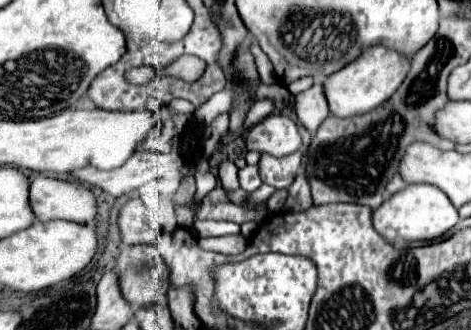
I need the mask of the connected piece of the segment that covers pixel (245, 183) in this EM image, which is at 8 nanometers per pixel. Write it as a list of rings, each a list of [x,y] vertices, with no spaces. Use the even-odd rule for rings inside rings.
[[[247,165],[247,167],[243,167],[243,169],[239,169],[239,187],[243,189],[243,191],[247,191],[247,193],[251,193],[251,191],[255,191],[259,185],[261,185],[261,177],[259,177],[259,173],[257,173],[259,169],[253,165]]]

